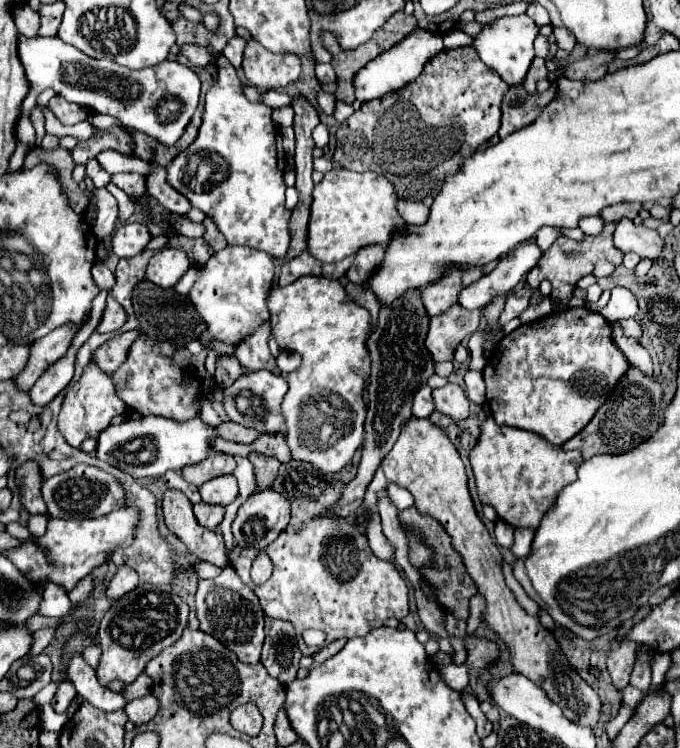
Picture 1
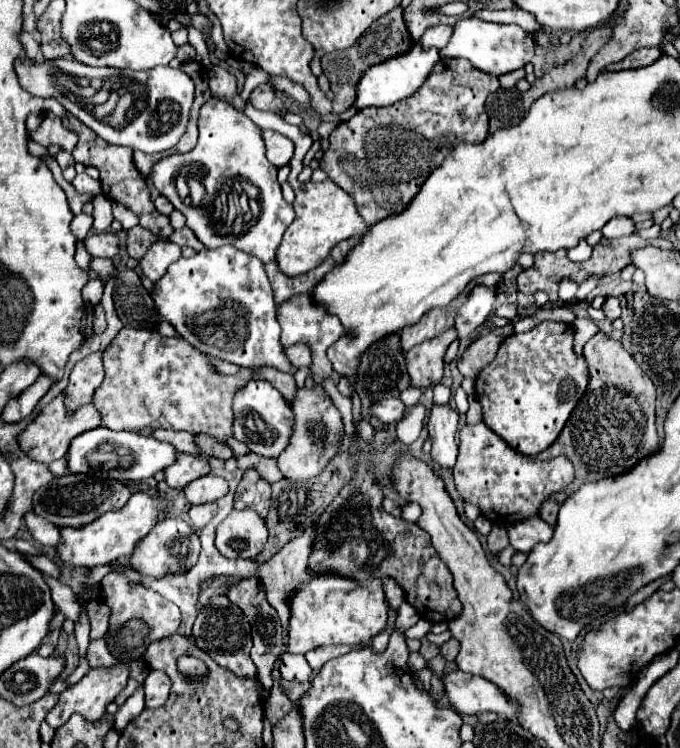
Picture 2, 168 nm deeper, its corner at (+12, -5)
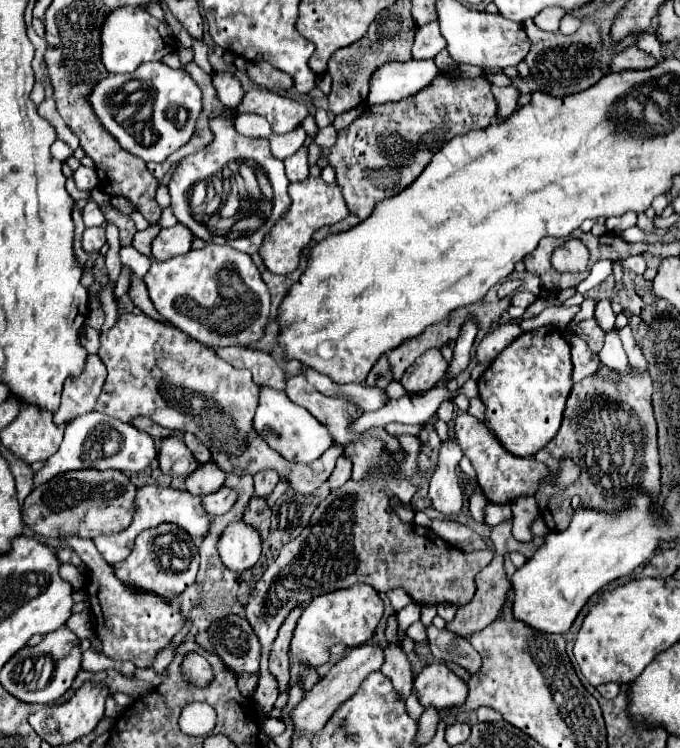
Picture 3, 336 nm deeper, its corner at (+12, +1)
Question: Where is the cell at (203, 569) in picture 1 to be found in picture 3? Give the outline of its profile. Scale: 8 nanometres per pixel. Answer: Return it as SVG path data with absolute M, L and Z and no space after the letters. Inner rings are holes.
M368 475L364 481L346 481L316 507L310 525L302 529L300 537L280 549L276 561L264 571L250 593L246 619L262 643L262 677L252 695L257 707L262 708L259 708L260 718L266 717L274 708L280 693L276 677L268 671L268 653L280 625L294 607L356 583L368 583L382 593L404 587L418 605L466 605L472 601L476 591L474 577L492 561L492 551L466 553L436 537L432 529L402 523L388 503L388 493L398 491L400 483L404 483L410 493L414 491L410 481L394 481L392 477L388 481L386 475ZM348 535L352 537L352 545L348 545Z

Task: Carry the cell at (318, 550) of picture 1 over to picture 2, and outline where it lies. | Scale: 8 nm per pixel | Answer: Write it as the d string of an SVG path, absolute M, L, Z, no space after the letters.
M332 571L310 573L306 581L290 595L290 621L288 621L288 651L308 653L320 645L368 645L388 621L388 601L382 591L380 579L360 585L356 579L340 577Z

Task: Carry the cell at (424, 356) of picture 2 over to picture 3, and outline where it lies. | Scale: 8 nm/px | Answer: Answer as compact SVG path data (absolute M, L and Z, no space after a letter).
M428 349L404 373L400 383L406 389L406 393L410 393L410 395L430 391L432 387L436 387L436 383L440 383L444 379L446 365L448 365L448 361L442 357L440 349Z

